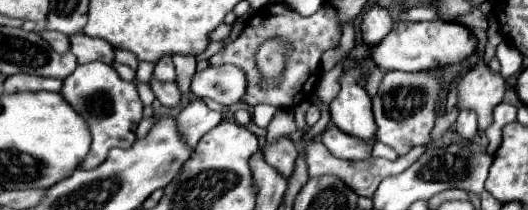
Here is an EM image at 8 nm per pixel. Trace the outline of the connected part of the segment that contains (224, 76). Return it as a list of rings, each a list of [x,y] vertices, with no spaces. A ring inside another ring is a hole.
[[[207,66],[191,78],[191,92],[199,98],[213,98],[223,106],[233,106],[245,94],[245,74],[237,66]]]

